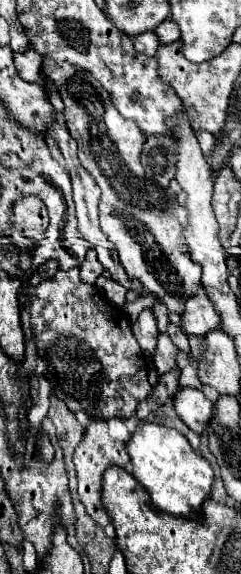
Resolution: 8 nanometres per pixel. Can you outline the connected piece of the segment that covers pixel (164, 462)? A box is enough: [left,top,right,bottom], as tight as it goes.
[125,421,213,519]

